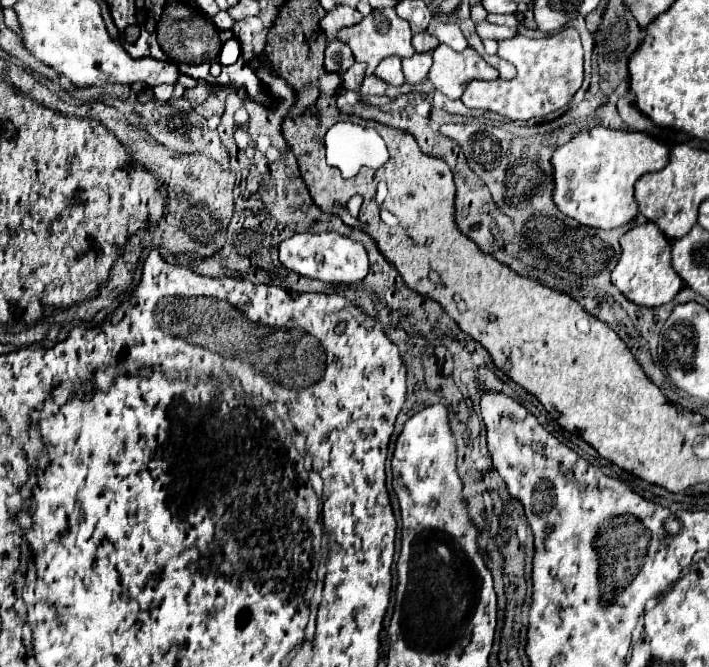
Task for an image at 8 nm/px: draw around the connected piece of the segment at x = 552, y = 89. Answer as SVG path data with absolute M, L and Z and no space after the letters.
M567 27L549 39L527 39L517 35L513 39L499 41L497 55L517 67L517 77L511 81L471 81L461 95L465 107L495 111L511 121L529 121L569 105L583 83L583 47L579 33L573 27Z

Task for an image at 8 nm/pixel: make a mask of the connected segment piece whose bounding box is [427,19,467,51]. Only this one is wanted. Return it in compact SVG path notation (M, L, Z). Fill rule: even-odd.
M433 19L429 23L429 27L427 27L427 33L435 35L439 39L439 43L445 43L455 51L463 51L467 47L467 41L465 41L465 37L463 37L463 33L461 33L461 29L457 25L439 23L437 19Z

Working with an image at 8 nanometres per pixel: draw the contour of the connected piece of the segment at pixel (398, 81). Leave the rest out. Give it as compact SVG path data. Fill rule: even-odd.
M389 57L389 59L383 59L383 63L379 63L379 67L375 69L375 75L379 79L383 79L387 85L403 85L403 71L401 71L401 59L399 57Z

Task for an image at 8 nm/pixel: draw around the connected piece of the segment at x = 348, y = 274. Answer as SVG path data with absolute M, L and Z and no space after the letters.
M299 233L285 239L279 245L279 259L281 263L309 279L319 279L323 283L357 283L363 281L369 273L369 257L361 243L351 241L339 233Z

